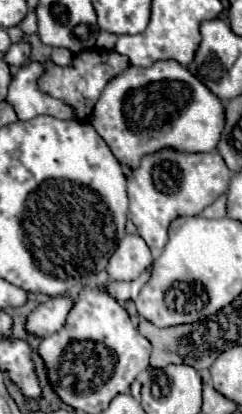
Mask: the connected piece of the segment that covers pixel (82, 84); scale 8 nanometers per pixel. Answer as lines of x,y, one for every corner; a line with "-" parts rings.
87,49
87,51
73,55
71,65
67,65
67,67
55,65
53,61
43,61
43,75
37,79
37,83
43,93
67,103
73,109
77,121
89,123
89,117
93,115
93,107
95,107
99,95
103,93
103,87
115,75
123,73
127,67
129,67
129,63
127,63
125,55
115,55
115,51
111,51
111,49

